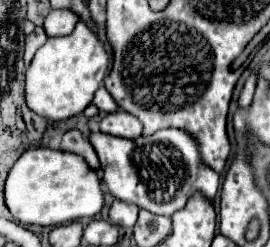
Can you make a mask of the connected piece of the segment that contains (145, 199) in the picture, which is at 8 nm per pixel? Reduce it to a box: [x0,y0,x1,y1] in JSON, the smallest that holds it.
[88,128,219,216]

